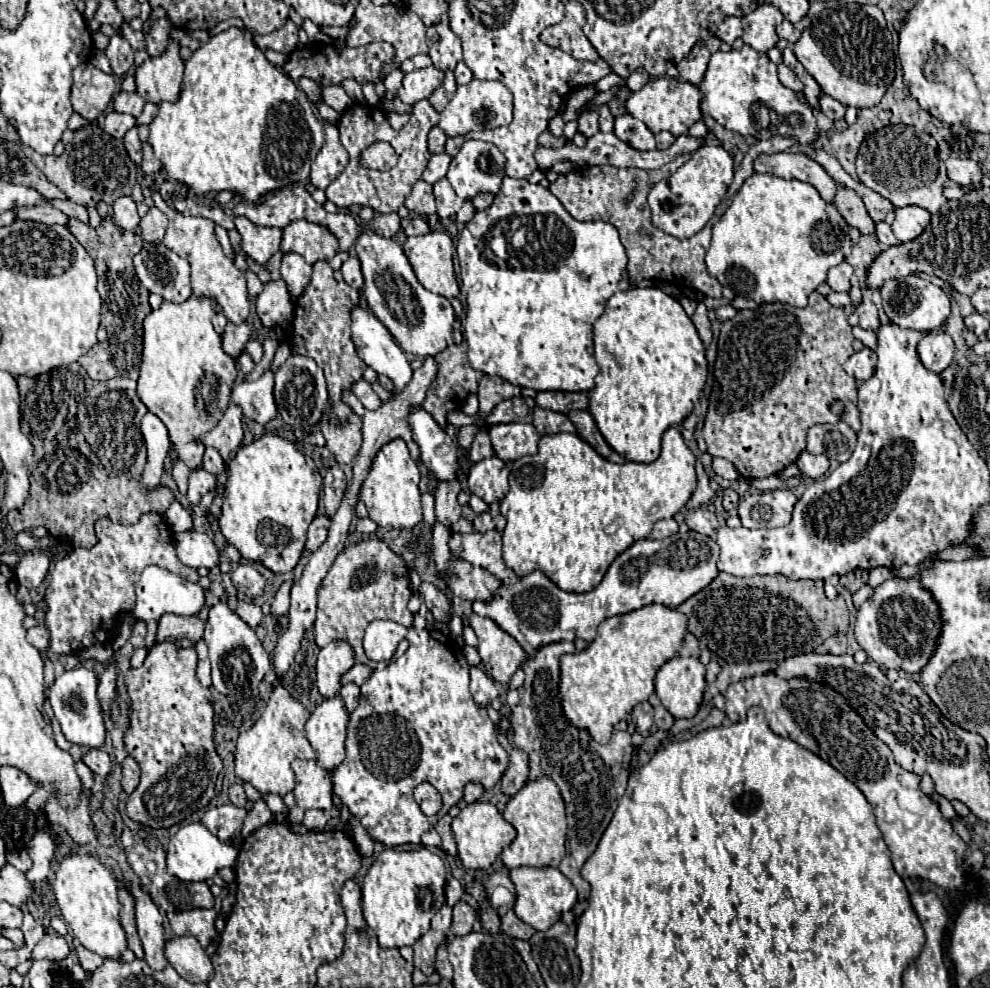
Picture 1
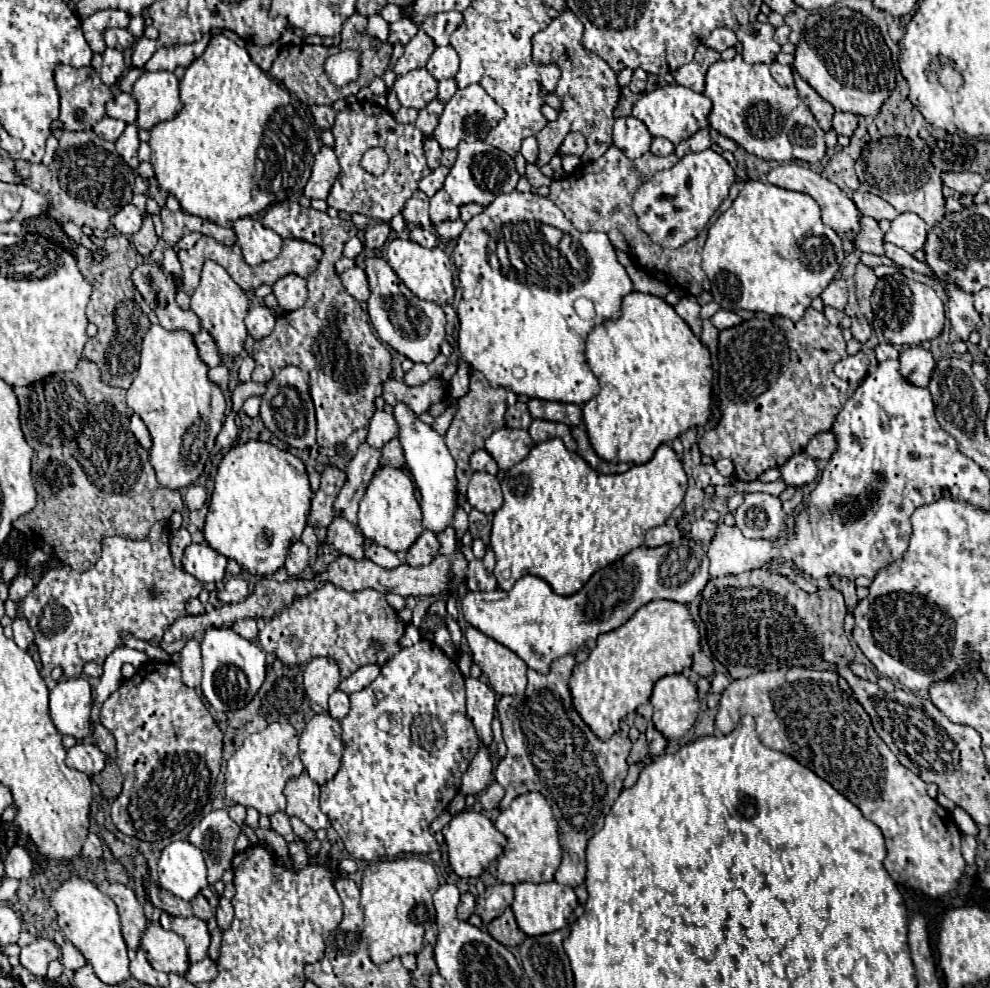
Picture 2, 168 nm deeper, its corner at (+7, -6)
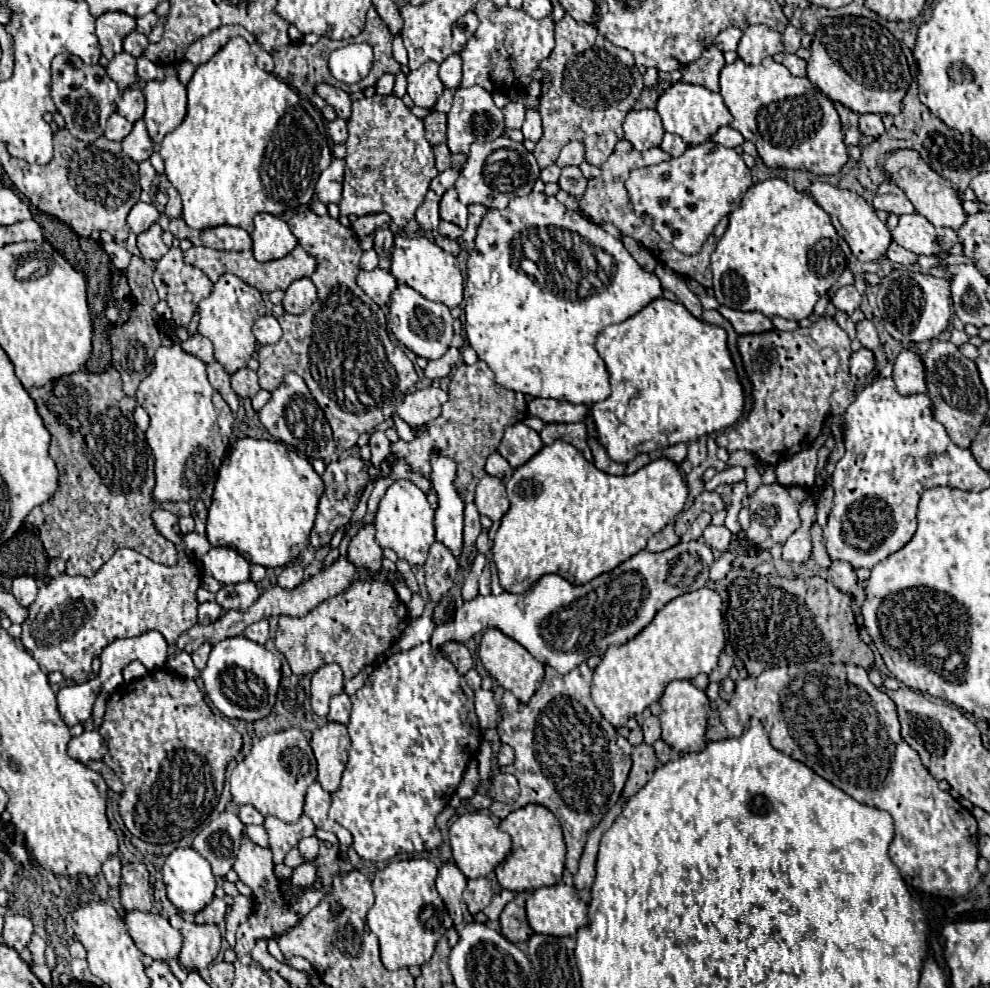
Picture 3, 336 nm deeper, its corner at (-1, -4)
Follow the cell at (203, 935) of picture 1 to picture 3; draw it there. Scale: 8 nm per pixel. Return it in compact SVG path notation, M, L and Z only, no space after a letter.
M180 914L170 916L170 924L184 936L178 962L196 970L208 968L220 952L220 930L216 924L194 924Z

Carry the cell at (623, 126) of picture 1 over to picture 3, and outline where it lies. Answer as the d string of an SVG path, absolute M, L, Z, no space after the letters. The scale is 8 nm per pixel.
M632 110L624 120L624 138L638 150L650 150L662 142L662 122L656 110Z

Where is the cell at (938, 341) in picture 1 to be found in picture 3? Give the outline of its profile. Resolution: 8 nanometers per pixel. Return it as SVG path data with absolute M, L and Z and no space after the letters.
M902 350L896 358L892 378L900 394L926 392L926 374L924 374L922 356L914 350Z

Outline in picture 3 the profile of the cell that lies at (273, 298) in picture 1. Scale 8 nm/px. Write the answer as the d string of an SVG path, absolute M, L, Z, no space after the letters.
M270 314L266 316L260 316L256 322L254 322L254 336L260 344L274 344L280 340L282 336L282 328L278 324L278 320Z

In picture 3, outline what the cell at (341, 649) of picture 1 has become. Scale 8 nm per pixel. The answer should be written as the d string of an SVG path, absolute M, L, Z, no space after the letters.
M324 664L312 674L312 710L318 716L328 714L330 698L344 690L344 676L338 664Z

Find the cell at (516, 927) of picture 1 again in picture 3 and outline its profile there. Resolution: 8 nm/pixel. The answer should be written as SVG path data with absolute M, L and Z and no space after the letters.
M526 892L516 894L516 898L512 902L506 904L506 908L500 914L500 926L502 926L502 934L504 938L508 938L510 942L526 942L532 936L532 928L526 920L526 910L524 910L524 902L526 902Z

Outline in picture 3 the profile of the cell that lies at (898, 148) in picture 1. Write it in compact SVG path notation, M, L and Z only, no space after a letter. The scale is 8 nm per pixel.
M900 148L884 154L882 168L884 172L888 172L890 182L896 184L906 194L916 212L928 218L928 222L932 222L934 226L948 226L952 230L958 230L966 222L966 212L962 210L962 202L958 200L958 192L954 190L952 182L934 172L916 150Z

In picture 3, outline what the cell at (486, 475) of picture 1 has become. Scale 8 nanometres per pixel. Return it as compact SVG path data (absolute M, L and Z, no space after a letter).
M486 474L478 486L476 486L476 508L480 514L488 516L490 520L500 520L508 508L510 502L506 498L506 490L504 484L500 482L500 478Z

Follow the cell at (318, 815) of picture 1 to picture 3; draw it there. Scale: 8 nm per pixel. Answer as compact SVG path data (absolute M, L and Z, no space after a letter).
M266 816L264 828L268 832L270 850L274 854L276 864L284 862L284 856L298 844L302 836L312 836L316 832L316 826L308 816L300 816L298 822L292 822L292 824L282 822L276 816Z

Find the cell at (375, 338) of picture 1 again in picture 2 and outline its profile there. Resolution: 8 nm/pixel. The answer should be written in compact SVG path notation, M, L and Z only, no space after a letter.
M404 404L394 406L394 416L400 426L400 442L404 446L406 464L410 468L410 474L414 476L414 482L422 494L422 514L424 514L424 528L440 534L448 526L452 526L452 512L456 510L456 476L454 476L454 458L450 456L444 438L434 432L428 424L420 422L418 416Z

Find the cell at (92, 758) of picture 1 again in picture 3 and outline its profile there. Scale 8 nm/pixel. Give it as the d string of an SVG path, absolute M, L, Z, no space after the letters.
M84 730L82 736L70 740L68 754L78 762L88 764L90 760L102 760L108 754L108 746L96 730Z

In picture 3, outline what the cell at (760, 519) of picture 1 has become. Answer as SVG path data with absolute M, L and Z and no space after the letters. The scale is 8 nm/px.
M760 486L754 494L748 496L750 500L750 528L746 530L746 536L752 538L754 542L760 544L762 550L770 550L774 544L778 542L786 542L786 538L790 534L794 534L794 530L800 526L800 518L798 518L798 506L800 502L806 498L810 490L808 488L800 488L800 486Z

